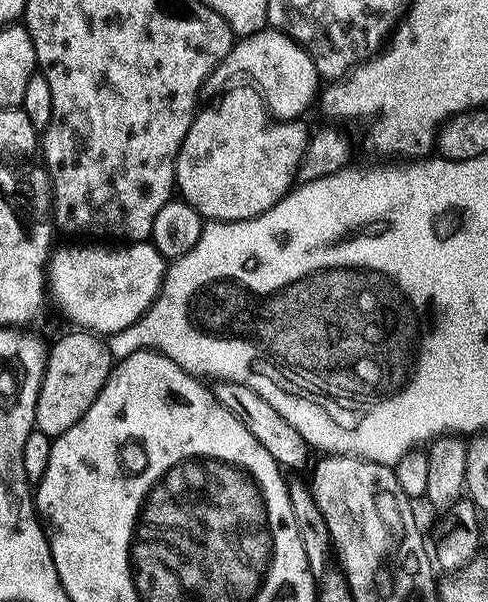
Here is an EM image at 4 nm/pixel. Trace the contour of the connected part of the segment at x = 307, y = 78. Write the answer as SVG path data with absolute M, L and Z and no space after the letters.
M266 28L238 37L229 55L217 66L221 69L221 74L229 74L229 70L245 70L249 78L257 78L257 82L261 82L260 101L265 101L266 108L277 120L300 119L301 113L312 102L314 105L319 94L319 75L311 56L305 47L300 46L283 30Z

